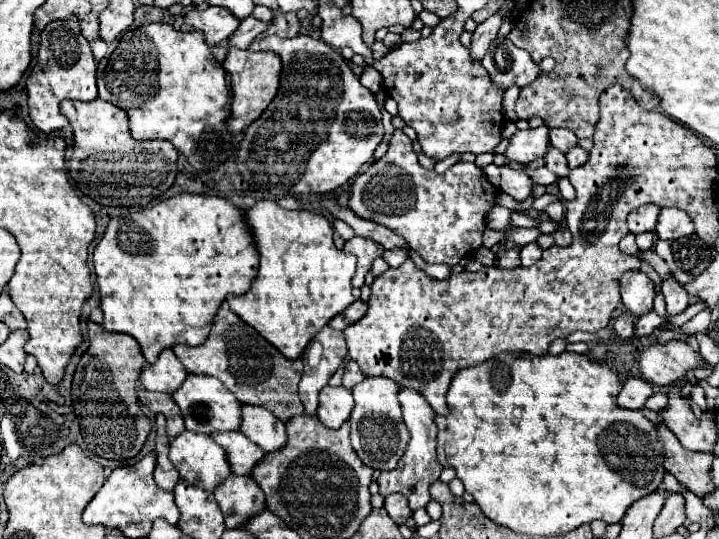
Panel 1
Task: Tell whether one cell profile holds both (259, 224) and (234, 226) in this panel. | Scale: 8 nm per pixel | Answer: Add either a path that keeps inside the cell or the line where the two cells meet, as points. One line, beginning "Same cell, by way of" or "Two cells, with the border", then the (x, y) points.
Two cells, with the border (225, 301), (230, 294), (242, 295), (251, 288), (252, 282), (257, 276), (260, 263), (251, 230), (244, 220), (244, 213), (242, 211)

